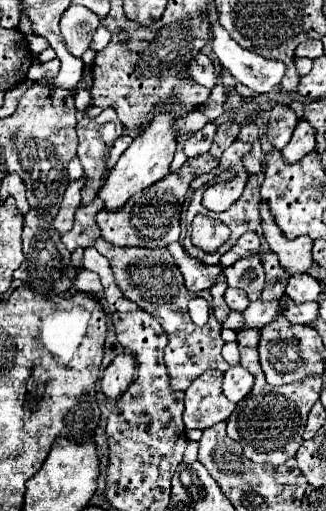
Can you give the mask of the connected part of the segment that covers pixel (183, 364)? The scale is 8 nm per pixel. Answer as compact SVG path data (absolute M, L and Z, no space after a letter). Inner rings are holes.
M99 239L95 247L109 259L121 293L129 301L141 305L141 309L151 313L161 323L169 339L165 347L165 365L167 365L171 389L185 391L191 385L193 377L199 377L207 369L219 369L219 371L229 369L227 361L221 357L221 347L225 345L225 341L221 339L221 325L215 319L213 311L209 313L209 321L203 327L197 327L191 321L189 311L187 311L187 303L193 297L203 297L211 303L211 293L207 289L201 293L187 291L183 285L183 277L177 265L173 265L173 257L169 257L167 249L141 249L141 247L119 249L115 245L105 243L103 239Z

